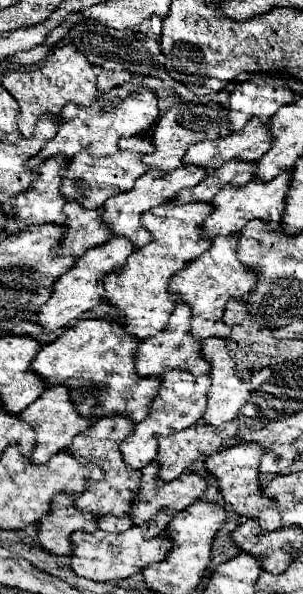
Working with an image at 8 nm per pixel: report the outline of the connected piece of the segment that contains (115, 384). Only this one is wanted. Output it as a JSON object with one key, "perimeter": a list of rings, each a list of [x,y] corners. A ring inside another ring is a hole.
{"perimeter":[[[81,319],[53,343],[43,345],[31,367],[49,383],[69,385],[71,399],[81,415],[105,417],[111,413],[125,413],[133,423],[139,423],[147,417],[151,403],[159,393],[161,377],[141,377],[135,371],[137,345],[139,339],[129,335],[119,321]]]}

